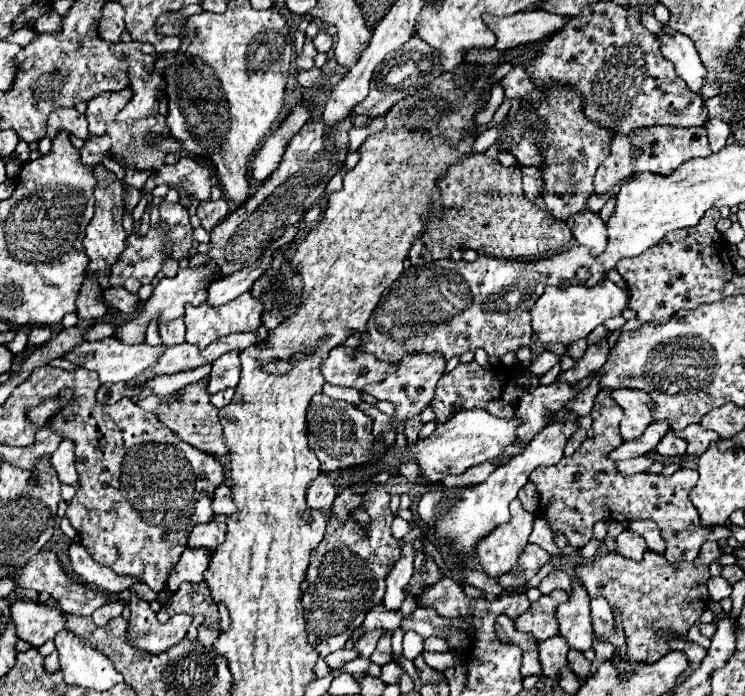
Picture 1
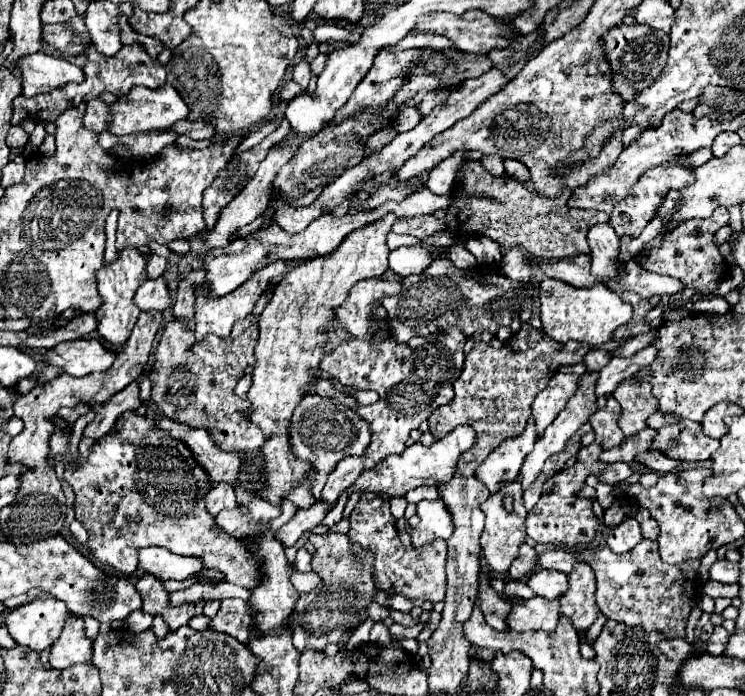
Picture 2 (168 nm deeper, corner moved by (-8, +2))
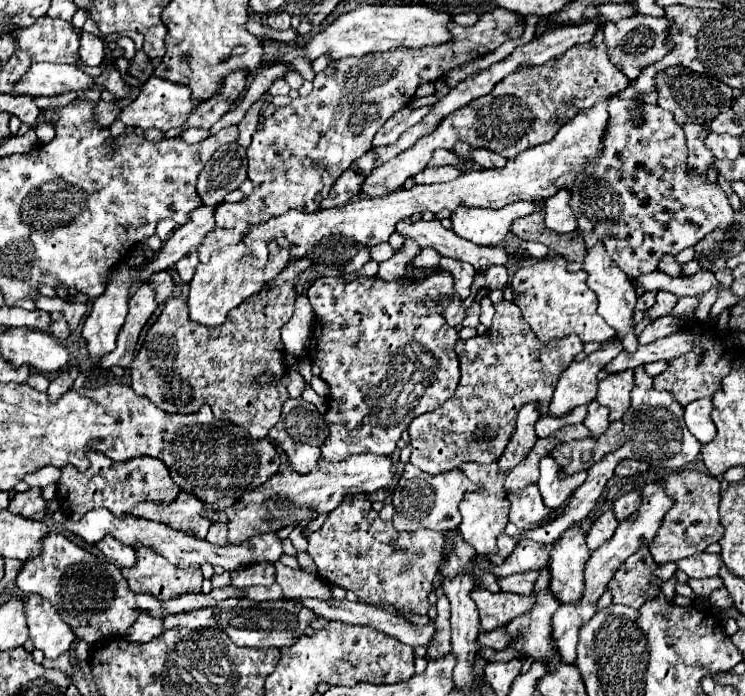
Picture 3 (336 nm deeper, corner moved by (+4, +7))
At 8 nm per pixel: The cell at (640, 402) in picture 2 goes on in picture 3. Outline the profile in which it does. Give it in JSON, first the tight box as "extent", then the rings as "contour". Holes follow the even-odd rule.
{"extent":[596,370,634,422],"contour":[[[624,370],[606,376],[598,384],[596,400],[610,410],[610,422],[616,422],[624,416],[630,406],[630,390],[634,388],[634,370]]]}

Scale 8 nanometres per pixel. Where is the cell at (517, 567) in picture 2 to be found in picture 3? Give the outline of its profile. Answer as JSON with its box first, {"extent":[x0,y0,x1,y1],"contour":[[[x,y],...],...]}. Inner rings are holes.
{"extent":[488,534,516,564],"contour":[[[500,534],[498,540],[496,540],[496,544],[498,544],[498,554],[496,554],[496,558],[488,558],[488,560],[490,560],[492,564],[502,564],[504,558],[510,556],[510,552],[514,550],[516,540],[512,540],[512,538],[506,536],[506,534]]]}

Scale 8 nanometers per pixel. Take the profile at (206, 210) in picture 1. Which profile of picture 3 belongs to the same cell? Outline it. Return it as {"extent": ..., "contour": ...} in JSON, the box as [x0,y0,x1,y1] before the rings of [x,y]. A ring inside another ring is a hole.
{"extent":[198,144,246,206],"contour":[[[224,144],[206,162],[198,178],[198,194],[206,206],[218,206],[230,190],[246,180],[246,148],[240,144]]]}

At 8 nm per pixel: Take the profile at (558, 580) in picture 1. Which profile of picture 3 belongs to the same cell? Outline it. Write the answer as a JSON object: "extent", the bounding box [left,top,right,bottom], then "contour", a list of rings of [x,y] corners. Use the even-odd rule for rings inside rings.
{"extent":[498,570,538,594],"contour":[[[532,570],[532,572],[524,572],[524,574],[512,574],[512,576],[506,576],[506,578],[498,578],[498,586],[500,590],[504,592],[512,592],[512,594],[532,594],[532,588],[534,588],[534,582],[538,578],[538,572]]]}

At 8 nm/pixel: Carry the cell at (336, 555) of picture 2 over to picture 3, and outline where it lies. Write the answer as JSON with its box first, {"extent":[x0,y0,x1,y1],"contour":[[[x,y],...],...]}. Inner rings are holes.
{"extent":[164,598,316,648],"contour":[[[280,598],[280,600],[270,600],[270,602],[256,602],[256,600],[224,600],[216,608],[204,608],[204,610],[192,610],[192,612],[180,612],[176,616],[166,616],[164,618],[164,632],[184,626],[184,628],[220,628],[224,630],[230,640],[236,646],[254,646],[254,648],[282,648],[282,646],[292,646],[300,638],[300,634],[306,632],[310,626],[310,620],[316,614],[294,606],[290,600]]]}

